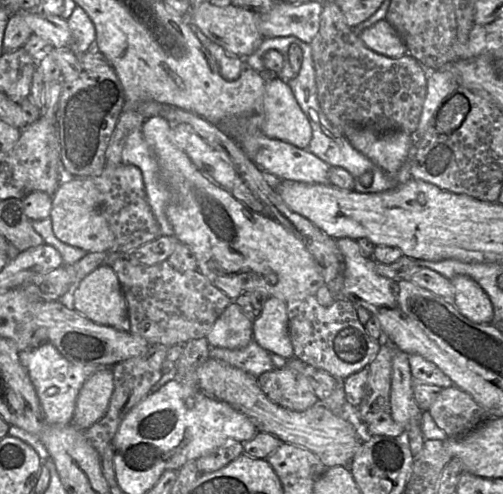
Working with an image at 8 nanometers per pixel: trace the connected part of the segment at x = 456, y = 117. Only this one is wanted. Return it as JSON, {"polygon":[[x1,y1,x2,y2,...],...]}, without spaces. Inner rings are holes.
{"polygon":[[456,92,454,95,445,97,443,104,434,115,434,124,440,134,450,134,463,123,470,109,466,97]]}

